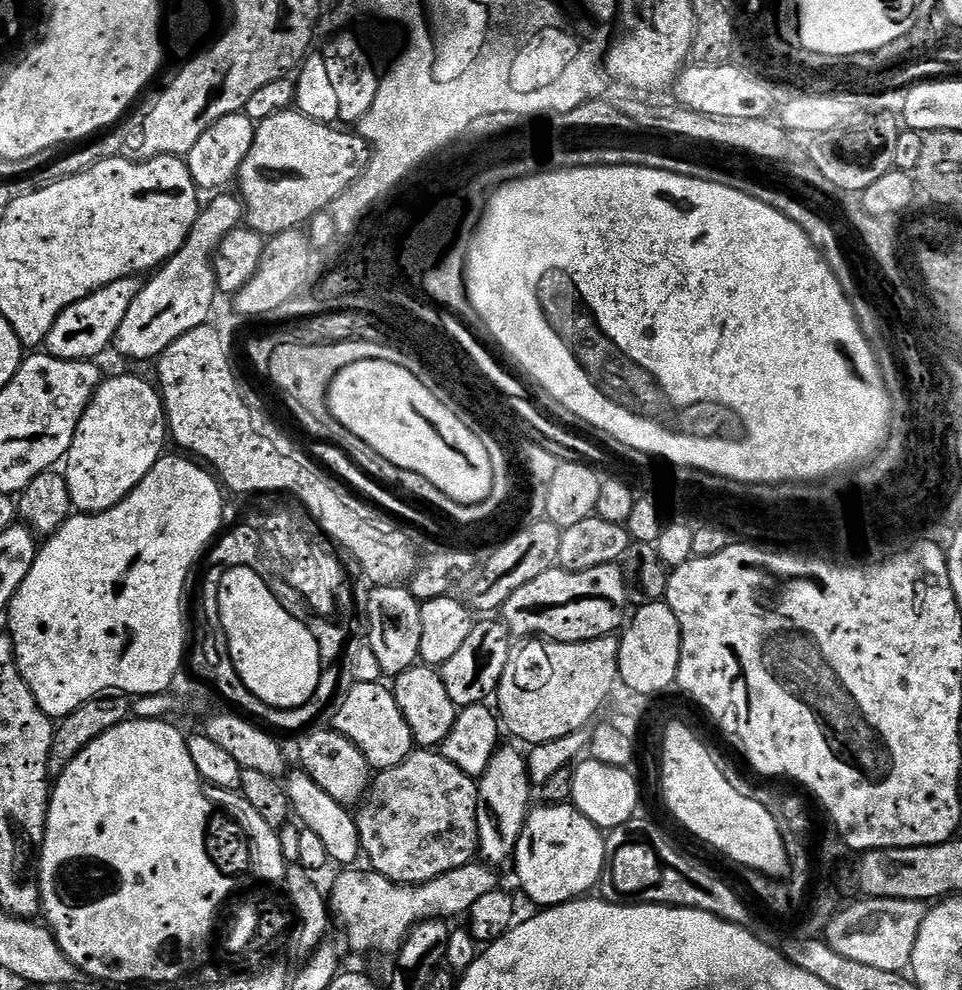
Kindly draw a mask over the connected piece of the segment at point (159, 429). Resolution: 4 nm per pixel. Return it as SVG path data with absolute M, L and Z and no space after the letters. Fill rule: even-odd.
M116 376L113 380L105 379L94 394L90 406L86 406L82 422L78 422L74 442L70 442L70 450L62 468L66 482L70 486L73 509L77 513L87 514L105 512L118 506L118 502L127 498L139 486L142 478L146 478L146 474L150 474L152 467L165 455L164 436L166 440L164 402L153 385L151 388L140 376Z

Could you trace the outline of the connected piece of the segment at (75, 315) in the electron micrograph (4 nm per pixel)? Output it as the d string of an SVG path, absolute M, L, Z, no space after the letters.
M127 276L118 282L110 282L110 286L102 286L102 290L92 292L86 298L74 302L58 319L50 330L46 341L47 355L63 360L95 361L104 351L113 347L118 326L122 326L122 318L126 318L126 310L130 310L130 302L139 294L142 284L139 279Z

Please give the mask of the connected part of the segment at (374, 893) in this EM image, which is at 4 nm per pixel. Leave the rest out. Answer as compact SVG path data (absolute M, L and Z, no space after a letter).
M473 862L458 870L450 870L450 874L442 874L425 884L395 884L371 870L352 871L356 870L337 871L340 873L332 884L330 908L336 916L340 915L344 923L344 936L356 952L377 948L380 952L395 954L416 924L448 916L463 917L470 906L482 898L482 894L490 894L498 888L497 869L483 862Z

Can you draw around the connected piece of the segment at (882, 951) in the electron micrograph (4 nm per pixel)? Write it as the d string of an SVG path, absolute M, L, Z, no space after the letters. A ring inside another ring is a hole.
M860 898L857 904L851 904L841 907L828 921L828 945L853 962L862 962L866 966L874 966L877 970L903 973L911 965L914 942L928 913L925 901Z

